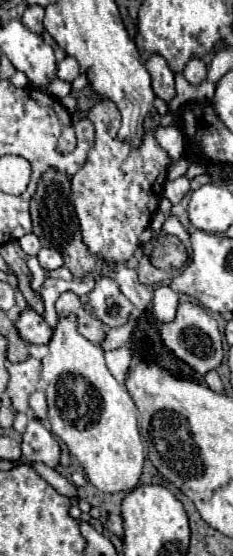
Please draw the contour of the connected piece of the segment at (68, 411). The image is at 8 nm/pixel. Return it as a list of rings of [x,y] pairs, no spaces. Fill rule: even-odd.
[[[61,317],[53,337],[49,341],[49,353],[43,359],[43,373],[45,393],[49,403],[49,423],[51,431],[69,447],[71,455],[83,465],[89,481],[103,493],[129,493],[141,475],[143,469],[143,445],[141,435],[137,429],[137,407],[127,393],[127,389],[109,373],[103,357],[103,349],[93,345],[85,337],[77,333],[77,319],[75,317]]]

